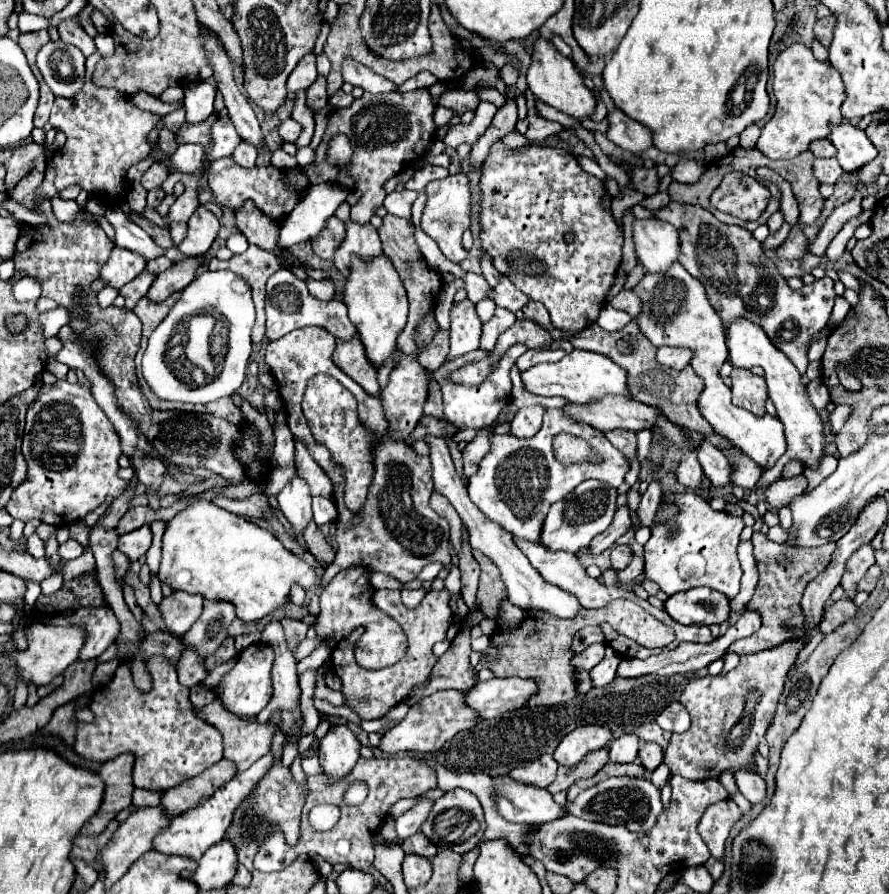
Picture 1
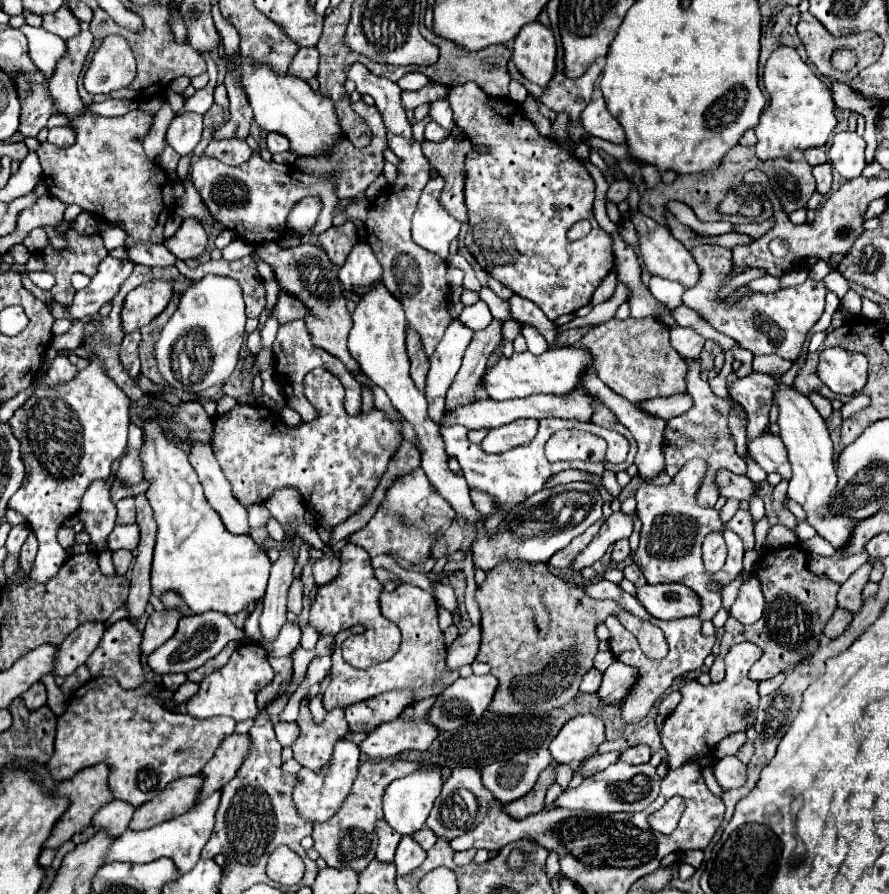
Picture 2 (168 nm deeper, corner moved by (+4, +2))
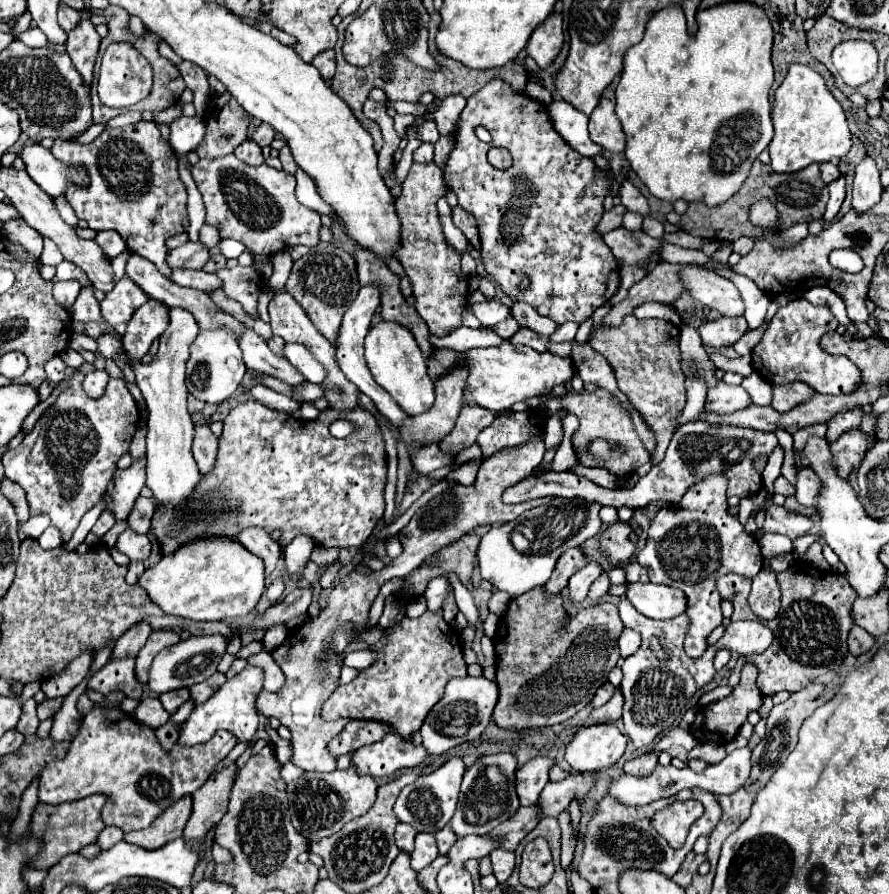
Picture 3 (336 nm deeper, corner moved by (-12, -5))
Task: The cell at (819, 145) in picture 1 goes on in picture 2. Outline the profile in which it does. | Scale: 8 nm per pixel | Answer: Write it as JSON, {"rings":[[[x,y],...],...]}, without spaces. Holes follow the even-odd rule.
{"rings":[[[810,147],[804,151],[804,157],[810,165],[820,165],[820,163],[826,163],[828,157],[826,157],[826,149],[824,147]]]}

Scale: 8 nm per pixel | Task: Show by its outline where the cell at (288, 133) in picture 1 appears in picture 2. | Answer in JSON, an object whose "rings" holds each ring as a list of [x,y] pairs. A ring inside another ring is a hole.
{"rings":[[[268,133],[268,137],[266,137],[266,143],[268,143],[268,151],[270,151],[272,155],[274,155],[274,153],[288,151],[288,147],[290,147],[288,139],[286,139],[284,135],[280,135],[280,133]]]}

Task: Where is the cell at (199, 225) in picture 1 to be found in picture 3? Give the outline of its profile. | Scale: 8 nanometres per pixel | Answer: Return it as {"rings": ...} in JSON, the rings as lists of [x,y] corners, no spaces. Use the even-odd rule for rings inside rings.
{"rings":[[[186,242],[174,250],[168,252],[166,264],[170,268],[190,268],[200,270],[208,262],[208,250],[202,242]]]}

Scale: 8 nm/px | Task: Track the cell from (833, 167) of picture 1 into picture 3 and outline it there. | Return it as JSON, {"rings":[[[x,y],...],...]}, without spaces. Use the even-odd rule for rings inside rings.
{"rings":[[[838,178],[838,180],[834,180],[834,182],[828,184],[830,200],[828,200],[828,208],[826,208],[826,214],[824,214],[826,224],[830,224],[836,218],[842,202],[844,202],[844,188],[846,188],[846,180],[844,178]]]}

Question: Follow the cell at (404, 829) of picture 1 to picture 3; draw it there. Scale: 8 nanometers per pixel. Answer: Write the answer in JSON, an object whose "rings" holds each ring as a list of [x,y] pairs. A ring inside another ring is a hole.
{"rings":[[[454,756],[446,764],[442,764],[438,770],[434,770],[432,774],[420,776],[414,784],[406,786],[394,804],[394,812],[398,820],[414,826],[418,832],[434,834],[442,830],[454,816],[458,794],[460,794],[460,784],[462,784],[462,774],[464,774],[464,762],[462,758]]]}

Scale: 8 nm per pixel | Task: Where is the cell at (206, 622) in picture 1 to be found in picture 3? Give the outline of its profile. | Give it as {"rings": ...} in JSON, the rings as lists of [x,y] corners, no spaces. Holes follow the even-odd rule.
{"rings":[[[190,636],[186,640],[180,640],[178,644],[164,648],[160,654],[156,654],[152,662],[152,674],[148,680],[148,688],[156,694],[164,694],[178,688],[188,688],[196,682],[204,682],[216,672],[216,666],[226,652],[226,640],[220,636]]]}

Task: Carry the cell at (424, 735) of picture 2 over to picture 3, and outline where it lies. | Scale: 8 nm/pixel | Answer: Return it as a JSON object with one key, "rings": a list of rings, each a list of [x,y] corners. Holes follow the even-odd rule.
{"rings":[[[386,734],[382,740],[370,746],[362,746],[352,754],[350,766],[358,774],[368,774],[372,778],[392,776],[402,768],[412,768],[422,764],[426,758],[424,746],[414,746],[412,742],[404,742],[396,734]]]}

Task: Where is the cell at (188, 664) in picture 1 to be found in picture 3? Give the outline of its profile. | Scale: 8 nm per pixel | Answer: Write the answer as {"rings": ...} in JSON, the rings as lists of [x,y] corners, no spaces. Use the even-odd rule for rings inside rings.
{"rings":[[[180,688],[180,690],[166,692],[166,694],[158,696],[158,698],[160,698],[164,710],[166,710],[168,714],[174,714],[174,712],[176,712],[176,710],[190,698],[190,694],[188,694],[188,688]]]}

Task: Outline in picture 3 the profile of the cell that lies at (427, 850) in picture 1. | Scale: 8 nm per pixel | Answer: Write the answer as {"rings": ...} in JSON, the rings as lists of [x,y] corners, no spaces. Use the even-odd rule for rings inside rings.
{"rings":[[[450,826],[442,828],[442,830],[436,832],[434,836],[436,836],[436,840],[438,840],[438,850],[440,850],[440,854],[446,854],[446,852],[452,848],[452,844],[456,842],[456,838],[458,838],[458,836],[452,832]]]}

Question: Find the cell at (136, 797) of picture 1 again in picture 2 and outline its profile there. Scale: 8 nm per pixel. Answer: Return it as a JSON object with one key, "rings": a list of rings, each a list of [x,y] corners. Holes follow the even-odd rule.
{"rings":[[[114,799],[112,803],[108,803],[104,807],[104,811],[96,813],[96,819],[92,825],[96,829],[106,829],[112,837],[120,837],[128,829],[134,811],[136,811],[136,807],[132,803]]]}

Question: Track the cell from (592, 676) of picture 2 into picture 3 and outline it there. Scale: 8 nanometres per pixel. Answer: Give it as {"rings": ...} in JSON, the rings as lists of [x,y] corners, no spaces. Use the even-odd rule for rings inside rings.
{"rings":[[[606,682],[604,686],[600,686],[600,688],[598,688],[598,692],[594,694],[594,698],[592,698],[592,702],[590,702],[590,704],[592,704],[594,708],[598,708],[598,706],[604,706],[604,704],[606,704],[606,702],[612,698],[614,690],[616,690],[616,688],[614,688],[610,682]]]}

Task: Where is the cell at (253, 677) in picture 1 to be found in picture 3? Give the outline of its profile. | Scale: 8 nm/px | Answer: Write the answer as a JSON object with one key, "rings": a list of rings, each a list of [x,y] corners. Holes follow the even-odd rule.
{"rings":[[[248,664],[240,674],[236,674],[232,680],[220,686],[220,690],[216,690],[216,694],[210,700],[206,700],[204,704],[192,710],[192,714],[188,716],[188,720],[182,724],[178,732],[178,744],[180,746],[204,744],[220,728],[232,732],[238,738],[238,742],[252,742],[258,730],[258,720],[260,720],[258,710],[256,710],[256,694],[260,694],[262,690],[262,678],[264,678],[262,670]]]}

